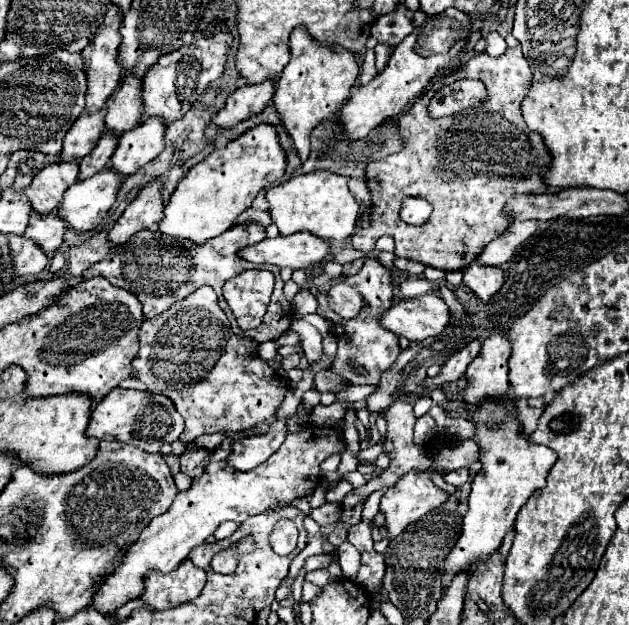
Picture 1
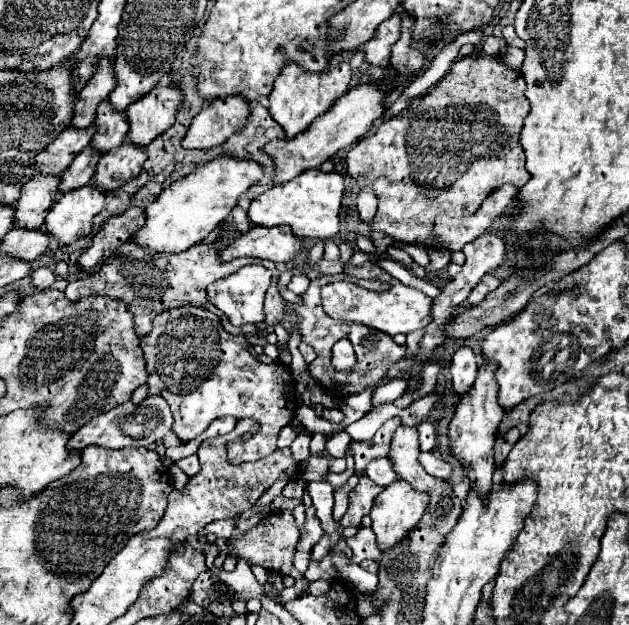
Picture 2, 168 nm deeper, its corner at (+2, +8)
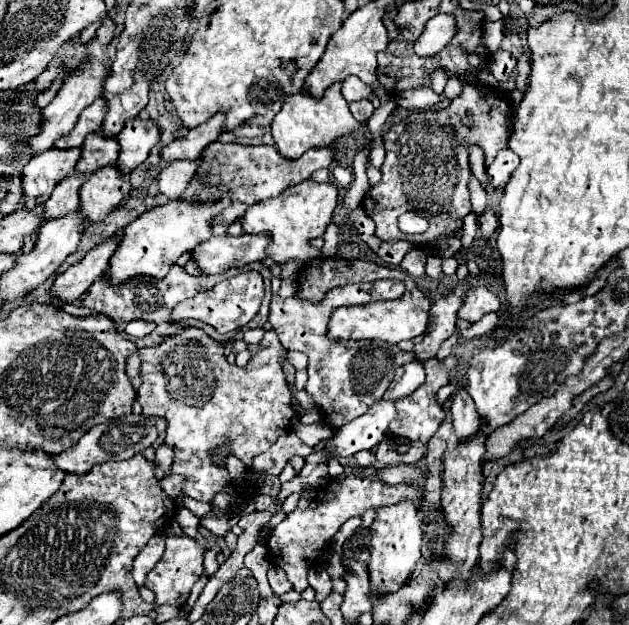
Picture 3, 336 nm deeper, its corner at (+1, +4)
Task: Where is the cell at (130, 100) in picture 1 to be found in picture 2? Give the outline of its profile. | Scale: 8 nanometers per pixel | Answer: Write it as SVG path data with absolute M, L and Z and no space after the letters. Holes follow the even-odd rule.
M102 100L96 112L96 134L92 138L92 146L98 152L108 152L120 146L128 136L128 122L126 112L114 110L110 100Z

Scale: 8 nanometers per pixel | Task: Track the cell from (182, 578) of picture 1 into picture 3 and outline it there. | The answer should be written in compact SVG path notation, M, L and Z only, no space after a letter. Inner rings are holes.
M169 536L167 538L167 546L165 546L161 560L155 564L155 568L147 574L147 580L145 580L145 586L155 594L157 606L169 604L169 606L181 608L187 602L193 584L203 574L203 556L205 556L205 548L199 546L189 536Z

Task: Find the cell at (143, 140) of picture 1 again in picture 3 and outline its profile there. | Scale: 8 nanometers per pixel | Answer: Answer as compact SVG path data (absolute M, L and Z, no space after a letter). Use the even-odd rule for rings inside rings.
M115 166L101 168L83 182L79 192L81 196L79 210L83 212L89 224L97 224L117 206L125 204L129 192L131 192L131 184L127 176L123 176Z

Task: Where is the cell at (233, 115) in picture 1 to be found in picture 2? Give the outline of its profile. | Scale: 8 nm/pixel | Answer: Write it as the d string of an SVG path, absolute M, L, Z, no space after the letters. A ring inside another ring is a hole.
M240 96L218 98L210 102L208 108L202 108L200 114L192 120L182 146L184 148L212 148L226 142L232 134L240 132L246 126L250 116L250 104Z

